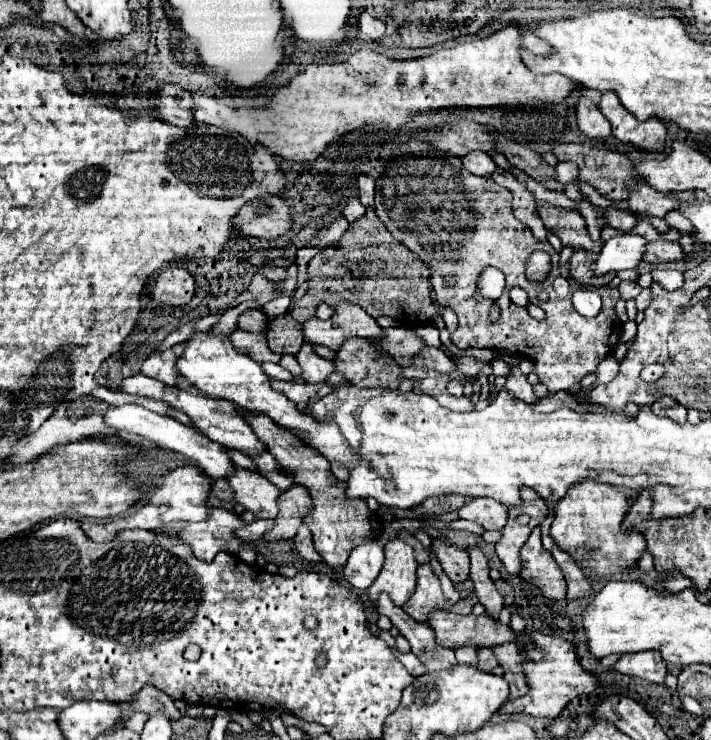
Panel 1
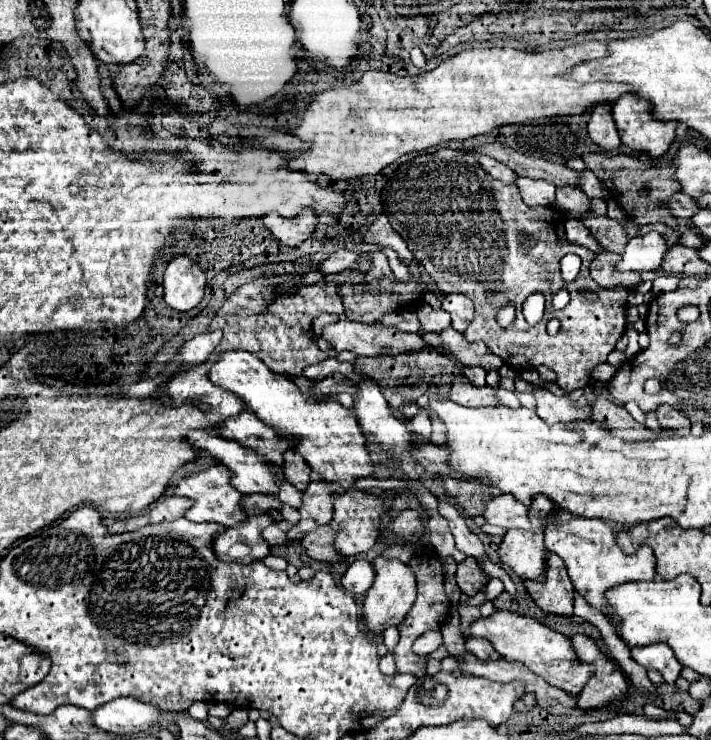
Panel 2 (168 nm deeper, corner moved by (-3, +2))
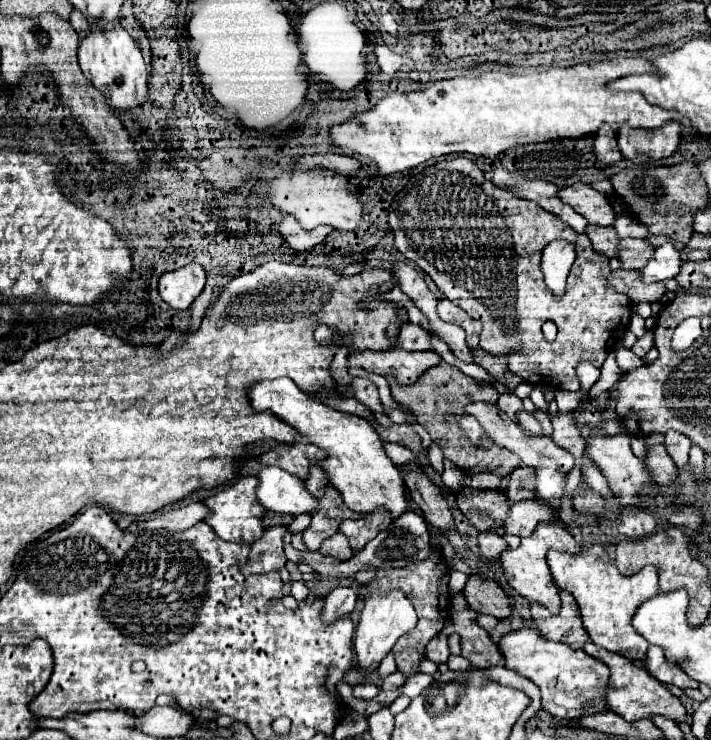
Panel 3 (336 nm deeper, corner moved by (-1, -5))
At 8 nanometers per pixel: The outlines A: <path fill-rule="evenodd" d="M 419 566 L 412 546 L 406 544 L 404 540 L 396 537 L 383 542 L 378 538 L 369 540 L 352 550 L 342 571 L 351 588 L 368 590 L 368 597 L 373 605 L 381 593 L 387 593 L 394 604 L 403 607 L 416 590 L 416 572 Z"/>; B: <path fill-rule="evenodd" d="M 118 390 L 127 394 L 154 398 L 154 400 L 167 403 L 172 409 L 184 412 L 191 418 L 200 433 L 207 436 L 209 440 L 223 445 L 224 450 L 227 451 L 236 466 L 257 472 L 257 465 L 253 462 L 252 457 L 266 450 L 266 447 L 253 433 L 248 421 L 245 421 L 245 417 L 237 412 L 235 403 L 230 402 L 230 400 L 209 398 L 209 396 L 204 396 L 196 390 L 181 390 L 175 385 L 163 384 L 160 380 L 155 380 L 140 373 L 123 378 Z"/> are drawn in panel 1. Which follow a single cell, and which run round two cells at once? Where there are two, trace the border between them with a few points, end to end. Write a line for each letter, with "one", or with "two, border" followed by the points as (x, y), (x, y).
A: two, border (384, 542), (384, 558), (380, 572), (368, 586), (368, 589)
B: two, border (223, 447), (239, 449), (251, 457)

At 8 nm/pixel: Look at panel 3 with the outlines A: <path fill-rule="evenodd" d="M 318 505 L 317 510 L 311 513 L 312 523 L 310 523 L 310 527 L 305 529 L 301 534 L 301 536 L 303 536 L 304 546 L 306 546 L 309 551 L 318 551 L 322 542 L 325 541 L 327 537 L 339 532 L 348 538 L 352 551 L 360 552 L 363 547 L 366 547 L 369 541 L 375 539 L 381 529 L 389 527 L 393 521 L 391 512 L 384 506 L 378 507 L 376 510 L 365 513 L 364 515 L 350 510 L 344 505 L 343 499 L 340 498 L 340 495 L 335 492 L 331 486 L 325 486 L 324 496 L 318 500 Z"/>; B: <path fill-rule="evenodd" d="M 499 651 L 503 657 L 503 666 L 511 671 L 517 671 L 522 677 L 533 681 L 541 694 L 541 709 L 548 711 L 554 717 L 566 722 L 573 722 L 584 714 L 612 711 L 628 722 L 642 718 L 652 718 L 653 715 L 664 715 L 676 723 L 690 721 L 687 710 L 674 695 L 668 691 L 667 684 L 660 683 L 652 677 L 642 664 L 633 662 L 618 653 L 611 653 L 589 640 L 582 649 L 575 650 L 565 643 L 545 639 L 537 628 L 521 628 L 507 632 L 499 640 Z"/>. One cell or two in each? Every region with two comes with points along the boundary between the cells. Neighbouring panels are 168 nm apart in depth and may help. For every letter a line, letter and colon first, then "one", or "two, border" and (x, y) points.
A: two, border (361, 516), (345, 518), (338, 525), (339, 531)
B: two, border (582, 650), (601, 661), (608, 669), (609, 674), (604, 695), (605, 705), (609, 709)

